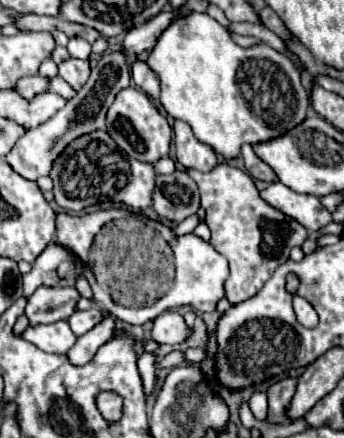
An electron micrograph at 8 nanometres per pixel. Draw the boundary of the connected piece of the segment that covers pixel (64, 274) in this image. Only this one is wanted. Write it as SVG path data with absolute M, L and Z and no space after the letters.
M51 242L45 248L45 252L33 262L31 272L23 276L23 296L29 298L39 286L73 284L77 272L79 272L77 260L57 242Z

